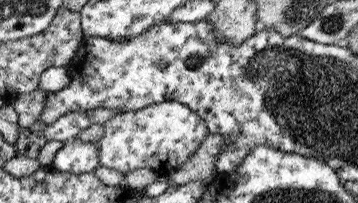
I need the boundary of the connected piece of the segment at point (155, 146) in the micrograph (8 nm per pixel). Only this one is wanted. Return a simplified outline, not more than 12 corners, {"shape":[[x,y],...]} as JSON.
{"shape":[[175,100],[117,113],[95,142],[123,173],[181,167],[210,134]]}

